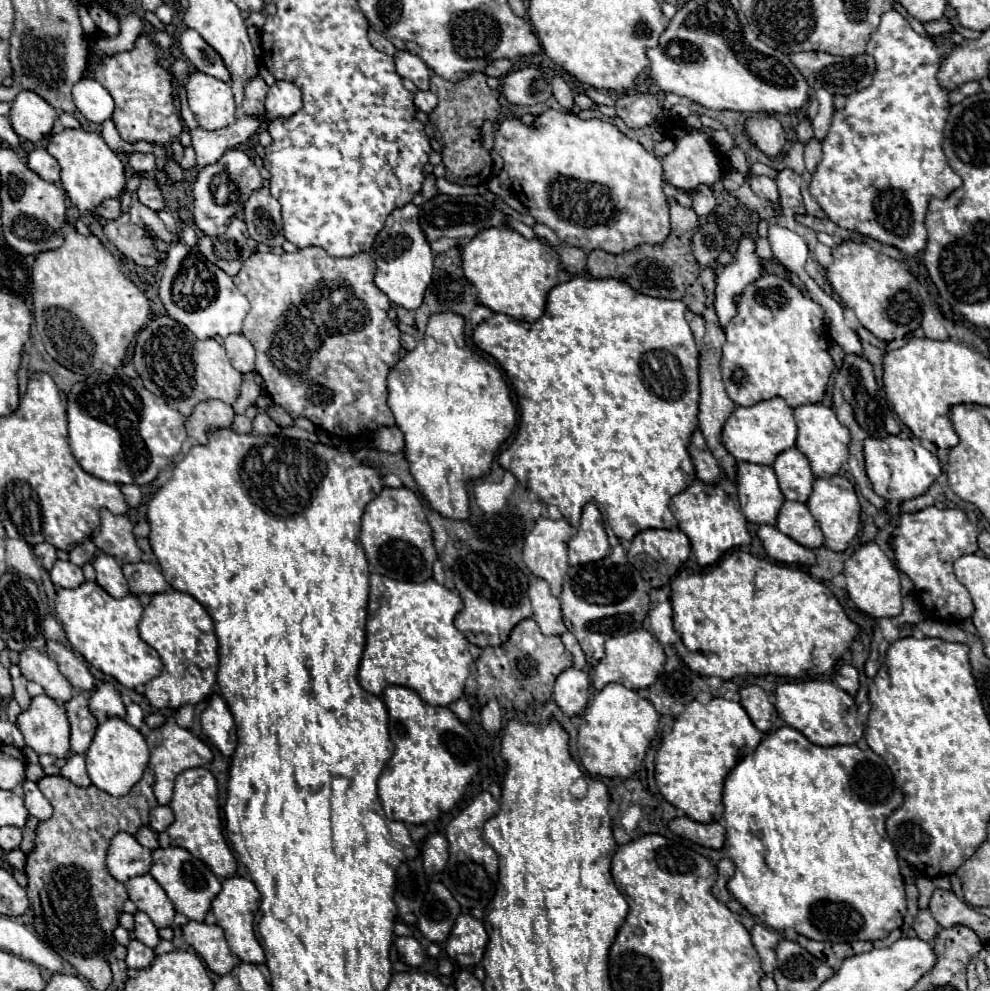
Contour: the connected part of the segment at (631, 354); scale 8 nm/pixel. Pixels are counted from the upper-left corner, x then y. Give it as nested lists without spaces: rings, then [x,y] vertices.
[[[578,275],[566,283],[558,283],[556,287],[552,287],[552,291],[548,293],[546,311],[538,321],[534,321],[534,323],[516,321],[504,313],[494,313],[492,317],[484,319],[474,329],[472,343],[478,349],[482,349],[484,353],[492,355],[502,365],[502,369],[506,371],[508,379],[514,385],[518,405],[520,405],[520,421],[522,423],[518,425],[518,433],[516,433],[512,445],[500,453],[498,463],[506,471],[510,471],[522,487],[534,491],[540,497],[540,501],[544,501],[546,505],[556,505],[560,509],[560,513],[564,515],[564,519],[572,527],[578,527],[582,507],[586,503],[594,503],[600,509],[604,521],[614,531],[614,535],[622,541],[624,539],[630,541],[636,533],[646,531],[646,529],[678,529],[678,521],[670,513],[668,503],[674,495],[684,491],[696,479],[696,471],[694,471],[694,465],[690,461],[686,447],[688,447],[688,439],[690,439],[692,431],[698,427],[696,401],[700,397],[700,391],[698,391],[698,381],[700,381],[698,379],[698,349],[694,345],[692,331],[684,319],[684,311],[686,311],[686,305],[682,301],[658,299],[658,297],[650,297],[644,293],[636,293],[636,289],[632,289],[622,279],[594,279],[594,277]]]

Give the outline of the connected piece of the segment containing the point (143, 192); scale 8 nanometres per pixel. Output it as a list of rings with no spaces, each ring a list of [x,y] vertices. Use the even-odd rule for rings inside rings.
[[[142,179],[138,189],[136,189],[136,195],[140,199],[142,205],[154,209],[154,211],[160,211],[164,209],[164,199],[162,199],[162,191],[158,187],[156,181],[150,181],[150,179]]]

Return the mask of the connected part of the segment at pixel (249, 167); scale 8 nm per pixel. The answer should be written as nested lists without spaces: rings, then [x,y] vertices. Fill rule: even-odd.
[[[230,149],[214,165],[204,167],[192,187],[194,191],[194,223],[204,235],[222,235],[234,215],[240,215],[248,195],[262,187],[262,177],[254,161],[240,149]]]

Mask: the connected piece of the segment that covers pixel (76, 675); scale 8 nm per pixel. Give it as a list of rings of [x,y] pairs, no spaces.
[[[48,641],[46,643],[46,653],[50,659],[54,659],[62,671],[62,675],[74,685],[76,691],[92,691],[94,689],[94,677],[88,671],[86,663],[82,663],[72,649],[58,641]]]

